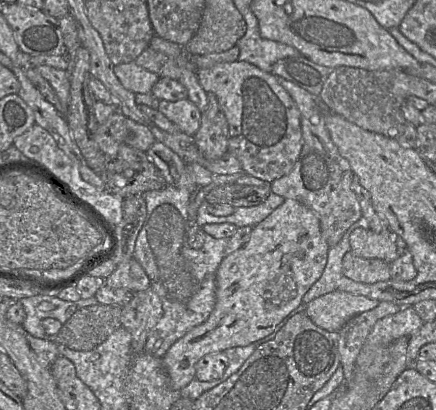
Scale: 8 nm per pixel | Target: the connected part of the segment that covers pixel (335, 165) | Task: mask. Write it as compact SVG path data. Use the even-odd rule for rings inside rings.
M277 76L277 81L292 97L300 112L302 149L291 172L271 183L271 192L285 199L297 200L313 210L320 220L322 236L331 248L362 217L359 201L351 189L353 172L330 137L316 97L282 77Z

